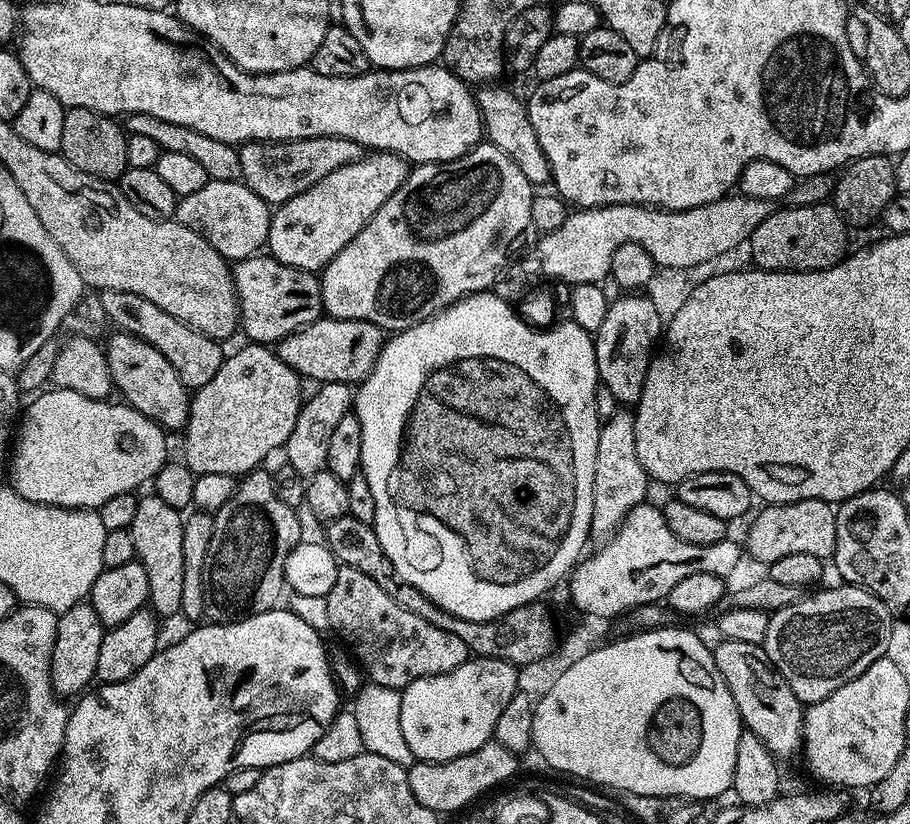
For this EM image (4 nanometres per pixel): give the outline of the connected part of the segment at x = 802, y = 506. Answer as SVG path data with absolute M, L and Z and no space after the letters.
M799 500L798 502L794 502L793 504L769 504L765 503L763 505L764 509L761 510L760 513L757 514L756 517L753 515L751 517L752 525L748 528L748 548L746 544L746 552L753 556L754 559L757 560L761 566L767 566L769 564L773 564L774 562L778 562L778 558L786 558L786 554L814 554L819 558L819 560L827 561L829 557L835 553L836 550L836 508L833 507L829 501L826 500Z

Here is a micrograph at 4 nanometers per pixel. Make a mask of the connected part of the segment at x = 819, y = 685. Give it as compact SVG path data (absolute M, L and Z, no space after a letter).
M840 587L844 588L813 591L808 594L813 596L805 595L768 618L764 652L804 706L817 704L838 686L858 678L887 653L894 624L887 606L867 588Z

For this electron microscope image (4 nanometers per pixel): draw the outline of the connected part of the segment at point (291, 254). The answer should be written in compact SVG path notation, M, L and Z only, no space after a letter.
M373 151L364 155L358 162L350 162L326 174L326 178L314 182L314 186L302 190L302 194L290 198L272 212L267 251L286 266L319 273L364 229L366 222L370 222L372 215L392 197L394 190L398 190L398 186L406 182L409 171L409 161L403 156L396 156L392 152Z

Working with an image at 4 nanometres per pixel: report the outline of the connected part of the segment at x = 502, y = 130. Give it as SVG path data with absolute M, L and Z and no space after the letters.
M493 82L475 89L476 105L480 111L480 120L484 123L483 135L487 143L498 146L498 150L502 150L502 154L506 154L518 166L530 183L534 186L547 185L552 179L552 164L542 151L538 134L534 134L534 126L530 126L527 103L502 85Z

